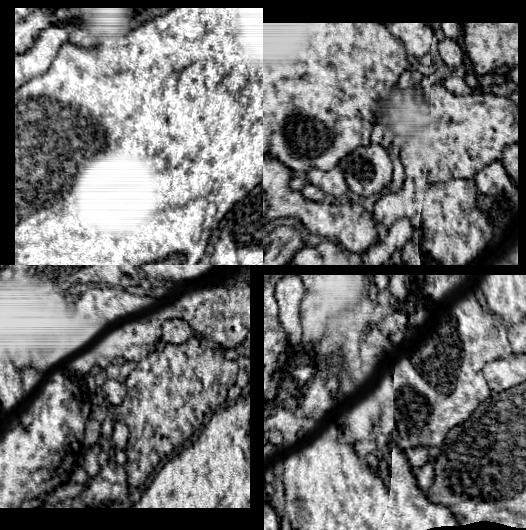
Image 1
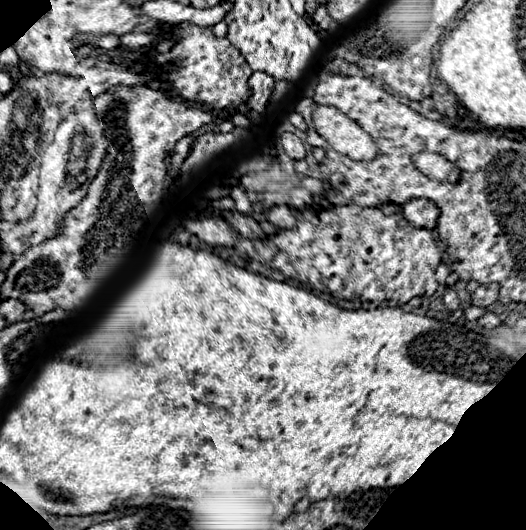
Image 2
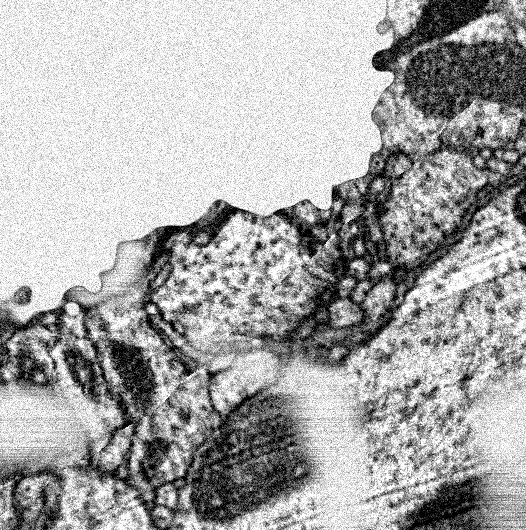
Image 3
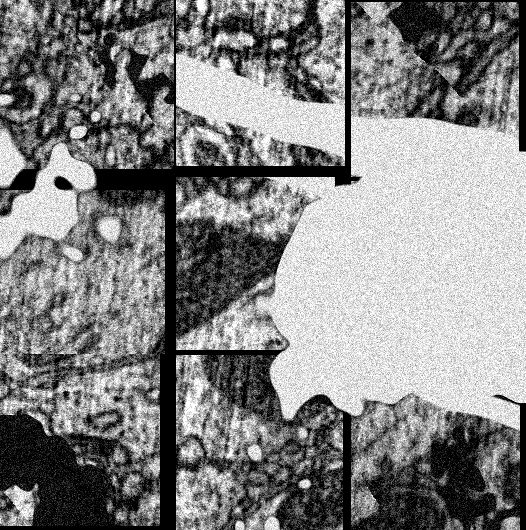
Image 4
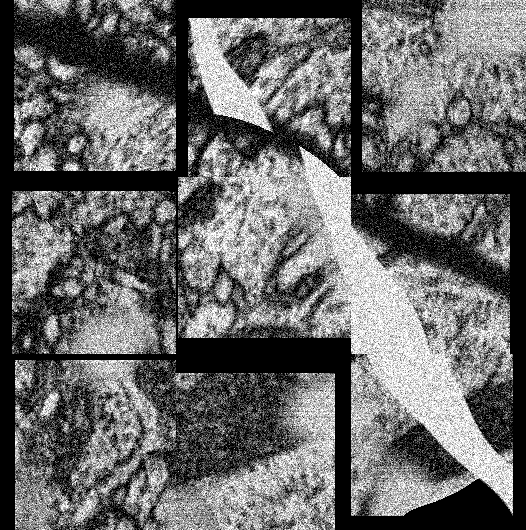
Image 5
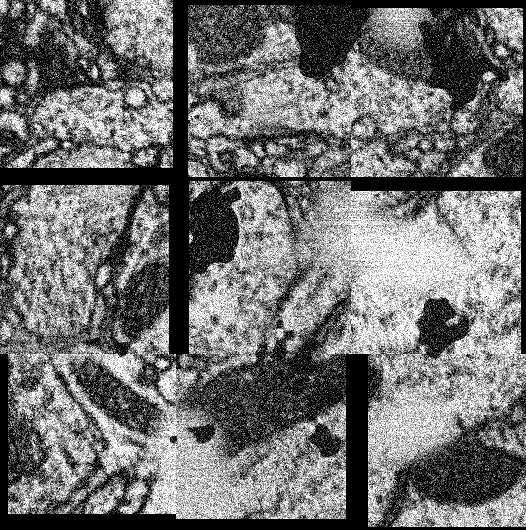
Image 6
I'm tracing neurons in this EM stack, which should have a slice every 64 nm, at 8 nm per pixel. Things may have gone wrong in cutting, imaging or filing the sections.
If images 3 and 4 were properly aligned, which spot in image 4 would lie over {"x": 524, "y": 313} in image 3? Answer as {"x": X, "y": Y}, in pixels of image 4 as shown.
{"x": 70, "y": 301}

